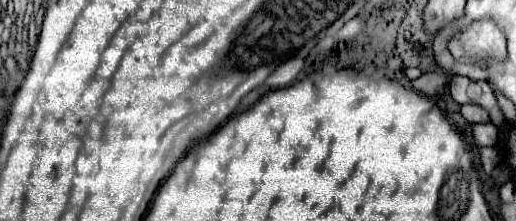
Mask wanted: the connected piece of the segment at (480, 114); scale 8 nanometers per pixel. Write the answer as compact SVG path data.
M462 104L460 106L460 114L468 120L468 122L490 122L488 112L482 106L476 104Z

